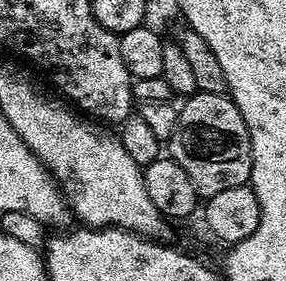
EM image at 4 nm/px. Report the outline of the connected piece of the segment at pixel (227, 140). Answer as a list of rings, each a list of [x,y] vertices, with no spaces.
[[[197,92],[187,99],[185,106],[179,107],[178,128],[174,128],[174,136],[166,143],[167,153],[178,164],[190,180],[194,180],[199,197],[207,200],[210,196],[218,196],[218,192],[226,192],[226,188],[238,188],[249,185],[252,176],[252,145],[250,132],[246,128],[246,120],[242,120],[242,112],[232,103],[227,93],[205,94]]]

